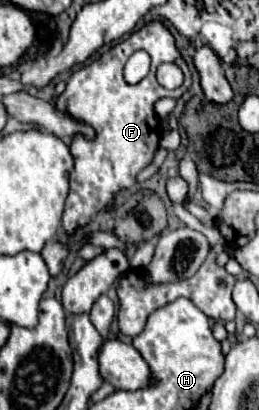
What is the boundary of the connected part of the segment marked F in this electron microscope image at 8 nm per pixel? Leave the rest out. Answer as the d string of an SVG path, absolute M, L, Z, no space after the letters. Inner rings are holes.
M158 21L144 25L140 31L132 33L94 63L72 73L66 91L56 99L56 109L70 113L70 117L78 123L92 125L96 137L86 139L80 133L72 137L70 153L74 159L74 169L70 173L70 195L62 215L64 233L74 235L80 227L88 225L102 207L110 203L116 191L134 185L136 175L152 161L160 143L160 119L154 113L154 103L162 97L178 99L190 87L190 83L192 75L176 49L172 33ZM136 49L144 49L152 57L152 67L144 81L138 85L128 85L122 77L122 69ZM166 61L176 63L184 73L184 85L172 91L164 89L156 81L156 69Z

